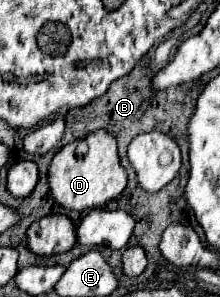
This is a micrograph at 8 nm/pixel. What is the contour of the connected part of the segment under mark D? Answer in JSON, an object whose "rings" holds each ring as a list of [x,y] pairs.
{"rings":[[[104,128],[94,130],[86,136],[86,142],[88,142],[86,158],[76,158],[78,142],[70,142],[54,156],[50,166],[50,192],[54,200],[66,210],[84,212],[88,208],[98,206],[104,208],[110,200],[124,192],[128,182],[128,172],[120,166],[118,140],[110,130]]]}

